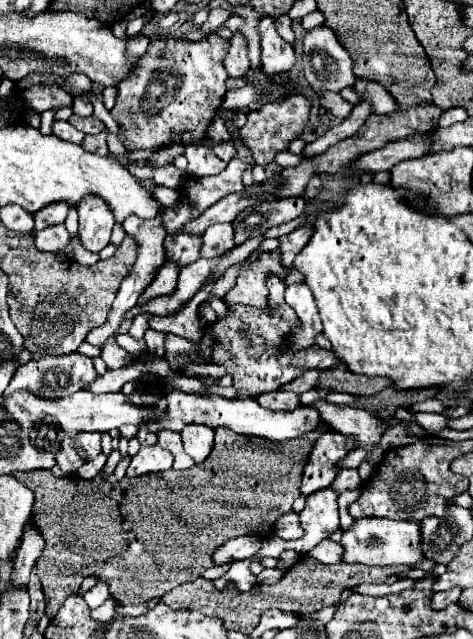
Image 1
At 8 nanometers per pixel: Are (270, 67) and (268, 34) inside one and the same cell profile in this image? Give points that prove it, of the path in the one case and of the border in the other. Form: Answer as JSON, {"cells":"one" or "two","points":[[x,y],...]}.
{"cells":"one","points":[[274,61],[270,50]]}

